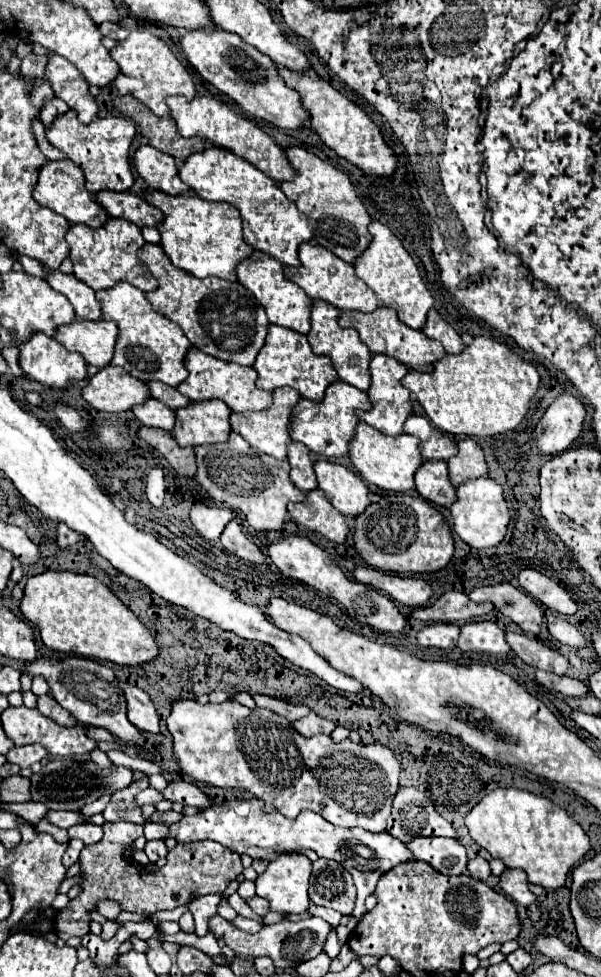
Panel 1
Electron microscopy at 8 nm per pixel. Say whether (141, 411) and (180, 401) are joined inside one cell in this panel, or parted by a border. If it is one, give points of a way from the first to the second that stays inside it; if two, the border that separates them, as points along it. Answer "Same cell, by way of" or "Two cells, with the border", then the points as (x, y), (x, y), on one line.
Two cells, with the border (151, 397), (174, 410)

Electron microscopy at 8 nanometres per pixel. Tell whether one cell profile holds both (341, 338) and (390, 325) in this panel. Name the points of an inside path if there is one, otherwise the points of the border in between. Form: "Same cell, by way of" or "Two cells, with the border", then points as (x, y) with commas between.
Two cells, with the border (341, 311), (338, 320), (339, 325), (344, 328), (357, 330), (361, 341), (369, 348), (372, 354)

